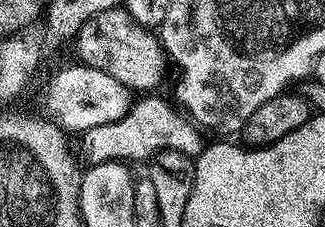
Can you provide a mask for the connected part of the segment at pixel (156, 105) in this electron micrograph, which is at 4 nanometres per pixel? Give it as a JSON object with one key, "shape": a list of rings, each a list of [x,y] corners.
{"shape":[[[158,94],[143,95],[142,101],[131,103],[127,113],[118,121],[88,129],[81,137],[86,152],[94,164],[107,162],[131,162],[130,160],[149,161],[155,152],[171,148],[183,152],[186,157],[197,157],[204,147],[203,133],[189,116],[183,114],[173,103],[161,100]]]}

